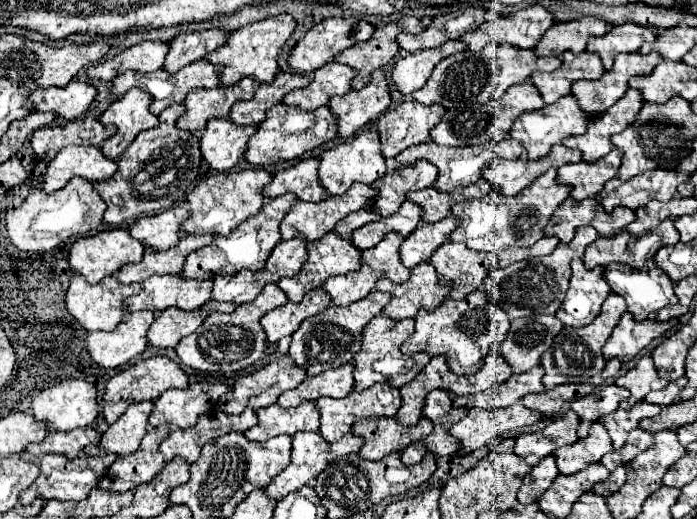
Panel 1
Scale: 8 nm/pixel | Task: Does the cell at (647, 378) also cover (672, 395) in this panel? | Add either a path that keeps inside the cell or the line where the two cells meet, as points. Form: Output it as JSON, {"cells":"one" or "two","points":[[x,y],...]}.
{"cells":"two","points":[[644,400],[644,398],[647,396],[647,393],[650,393],[654,390],[664,389],[670,382]]}

